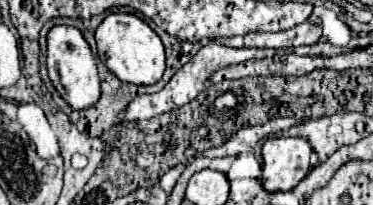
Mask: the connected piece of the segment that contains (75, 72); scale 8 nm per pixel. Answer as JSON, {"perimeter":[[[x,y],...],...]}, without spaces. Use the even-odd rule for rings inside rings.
{"perimeter":[[[55,25],[47,33],[47,71],[55,89],[69,103],[71,109],[87,109],[97,103],[101,89],[99,89],[95,57],[83,33],[77,27]]]}

